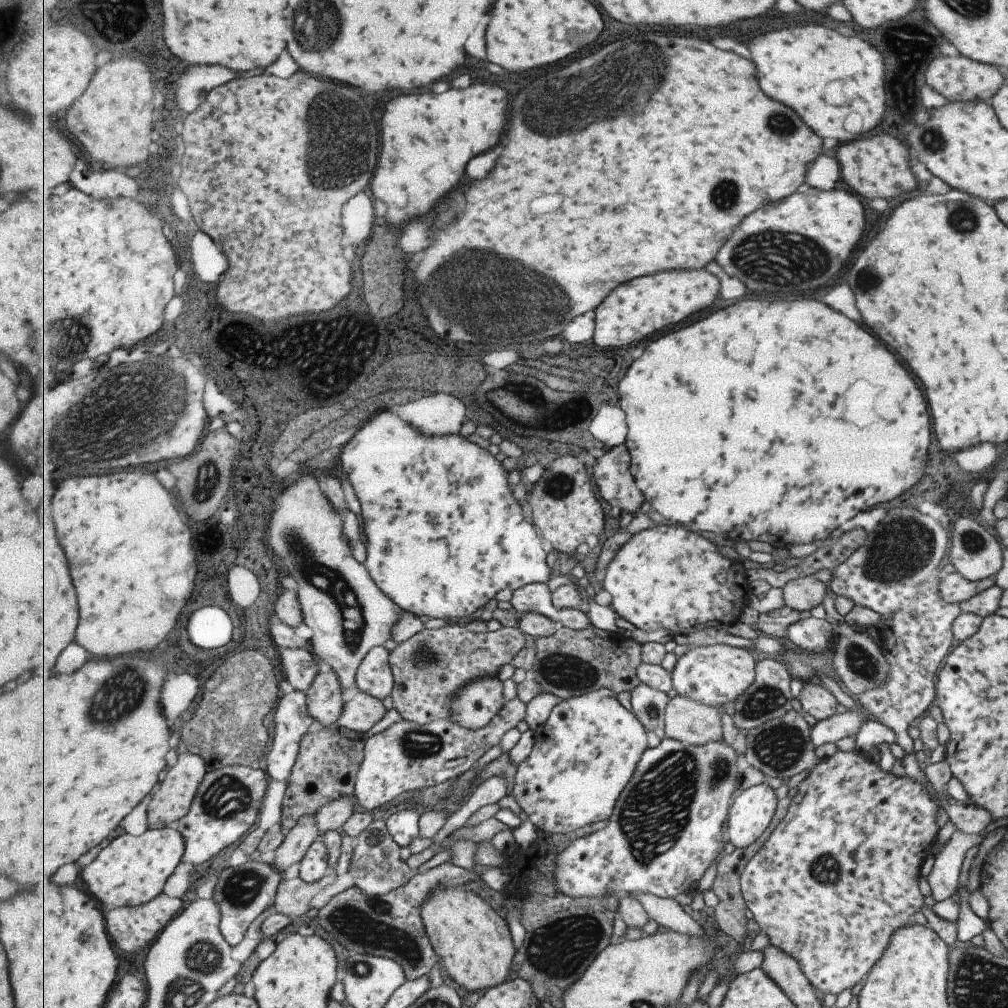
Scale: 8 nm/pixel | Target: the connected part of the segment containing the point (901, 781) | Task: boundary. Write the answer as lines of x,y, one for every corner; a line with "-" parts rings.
835,751
826,759
818,760
809,771
805,779
797,786
797,794
784,818
774,828
768,841
761,850
753,856
742,874
742,893
748,909
758,924
762,933
765,933
769,944
795,957
801,965
802,972
811,982
817,993
822,997
826,994
837,995
841,990
847,990
857,984
870,968
877,962
889,944
891,935
900,928
909,924
912,914
915,914
923,904
923,896
917,889
917,879
920,876
920,866
924,856
929,854
935,842
938,827
935,825
935,814
939,806
931,796
927,786
907,775
895,776
892,773
879,769
867,754
853,751

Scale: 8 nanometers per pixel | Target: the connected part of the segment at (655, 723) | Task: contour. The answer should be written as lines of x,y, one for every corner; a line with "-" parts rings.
641,683
631,692
632,711
649,732
654,732
660,739
666,736
666,708
670,701
666,692
651,688

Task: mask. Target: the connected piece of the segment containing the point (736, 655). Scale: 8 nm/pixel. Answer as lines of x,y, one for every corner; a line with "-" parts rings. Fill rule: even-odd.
726,644
693,646
678,658
672,670
673,689
677,694
717,708
735,703
755,682
753,651

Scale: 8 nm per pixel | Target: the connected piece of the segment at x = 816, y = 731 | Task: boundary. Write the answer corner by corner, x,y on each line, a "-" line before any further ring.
861,708
839,712
839,714
830,716
828,719
817,721
810,728
810,741
816,747
820,744
833,743
845,736
855,737
855,734
859,732
859,726
868,719

